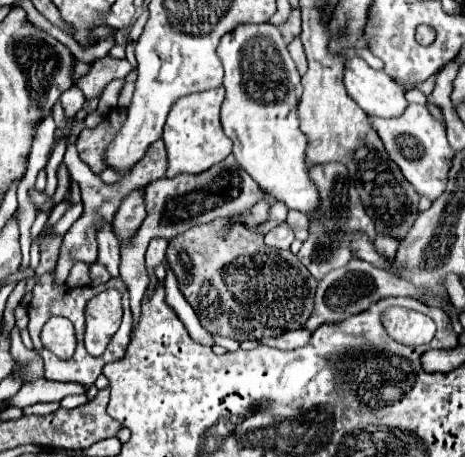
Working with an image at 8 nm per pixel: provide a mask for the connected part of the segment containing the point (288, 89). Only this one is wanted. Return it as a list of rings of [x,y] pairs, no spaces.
[[[270,22],[240,24],[220,40],[218,58],[224,66],[222,86],[226,88],[226,98],[220,110],[220,122],[226,136],[234,142],[232,148],[234,158],[258,182],[258,186],[264,186],[264,190],[274,196],[274,200],[282,200],[288,208],[300,210],[306,216],[310,216],[318,206],[318,192],[310,182],[308,168],[304,162],[306,136],[300,132],[300,120],[296,112],[298,98],[302,96],[302,86],[300,86],[298,68],[292,62],[282,32],[278,30],[278,26]]]

